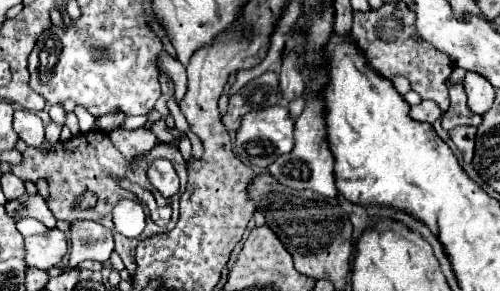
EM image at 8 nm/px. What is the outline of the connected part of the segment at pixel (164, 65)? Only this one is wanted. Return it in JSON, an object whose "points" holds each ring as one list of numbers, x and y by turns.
{"points":[[160,56,158,58,158,68,168,78,172,78,172,82,176,84,176,96,174,98,176,98,176,104,180,104,180,100,186,94,186,70,184,70,184,66,178,60,170,58,170,56]]}

